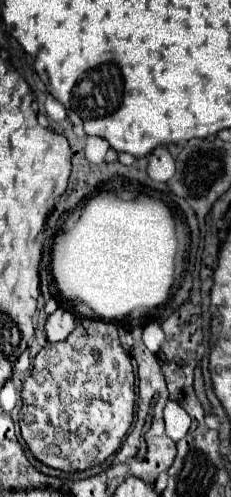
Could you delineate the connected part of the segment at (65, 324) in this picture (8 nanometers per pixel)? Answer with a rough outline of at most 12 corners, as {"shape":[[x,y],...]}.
{"shape":[[57,308],[45,324],[49,342],[65,340],[75,326],[67,308]]}

